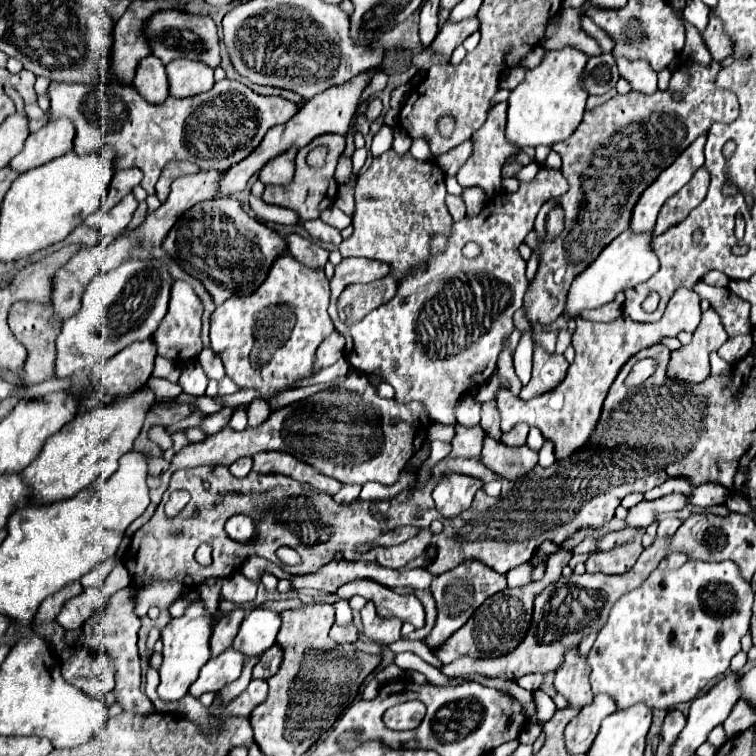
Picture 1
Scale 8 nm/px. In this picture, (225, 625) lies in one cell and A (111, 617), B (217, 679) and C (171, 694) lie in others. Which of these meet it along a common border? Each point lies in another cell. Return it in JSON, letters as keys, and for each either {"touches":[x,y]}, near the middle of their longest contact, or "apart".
{"A":"apart","B":{"touches":[221,652]},"C":{"touches":[209,639]}}

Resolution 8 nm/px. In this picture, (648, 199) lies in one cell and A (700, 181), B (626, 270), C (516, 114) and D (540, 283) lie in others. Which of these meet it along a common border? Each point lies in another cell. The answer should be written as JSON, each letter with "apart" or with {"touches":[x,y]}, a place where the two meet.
{"A":{"touches":[673,195]},"B":{"touches":[640,232]},"C":"apart","D":{"touches":[658,176]}}

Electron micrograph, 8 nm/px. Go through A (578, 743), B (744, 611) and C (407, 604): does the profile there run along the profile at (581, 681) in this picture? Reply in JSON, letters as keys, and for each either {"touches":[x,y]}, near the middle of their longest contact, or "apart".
{"A":{"touches":[589,703]},"B":{"touches":[588,677]},"C":"apart"}

